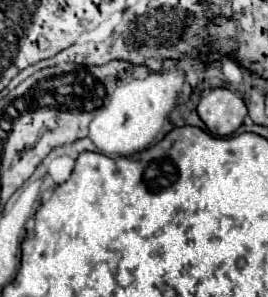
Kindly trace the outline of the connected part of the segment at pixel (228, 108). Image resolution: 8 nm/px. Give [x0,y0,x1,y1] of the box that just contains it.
[198,89,246,137]

